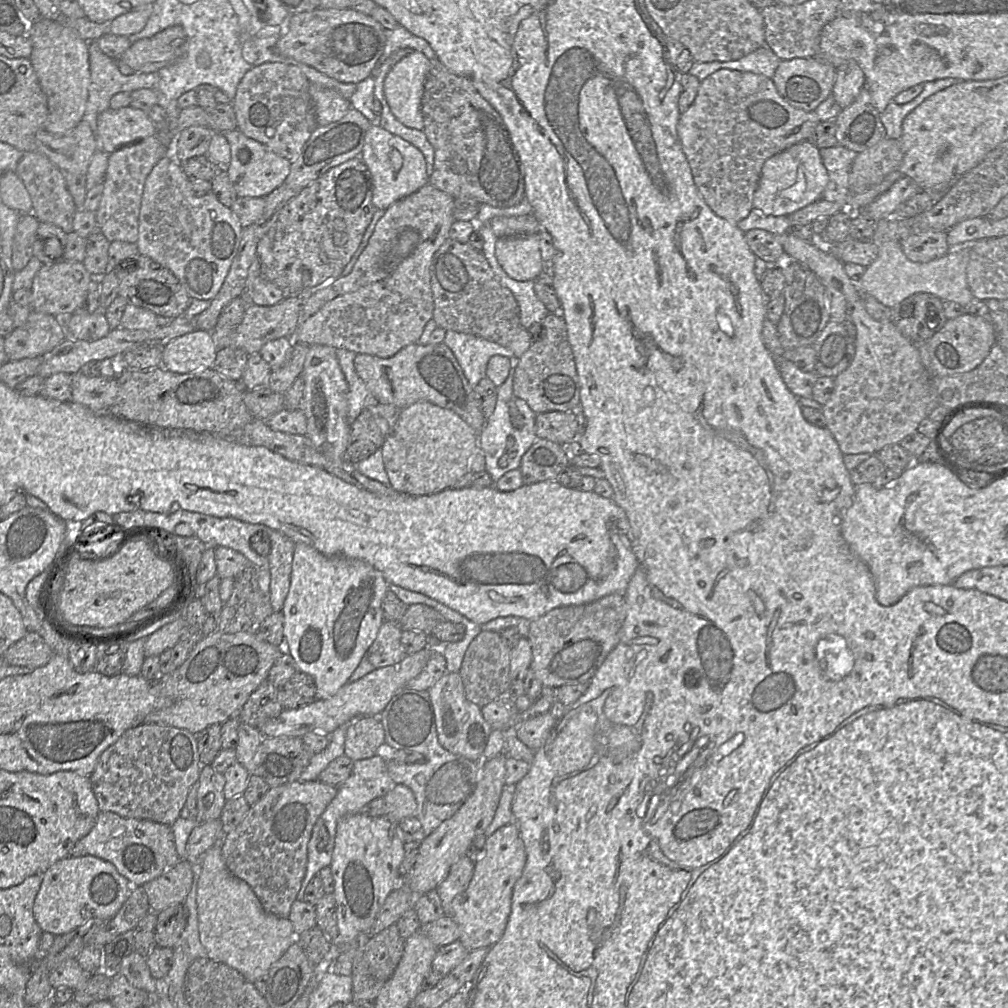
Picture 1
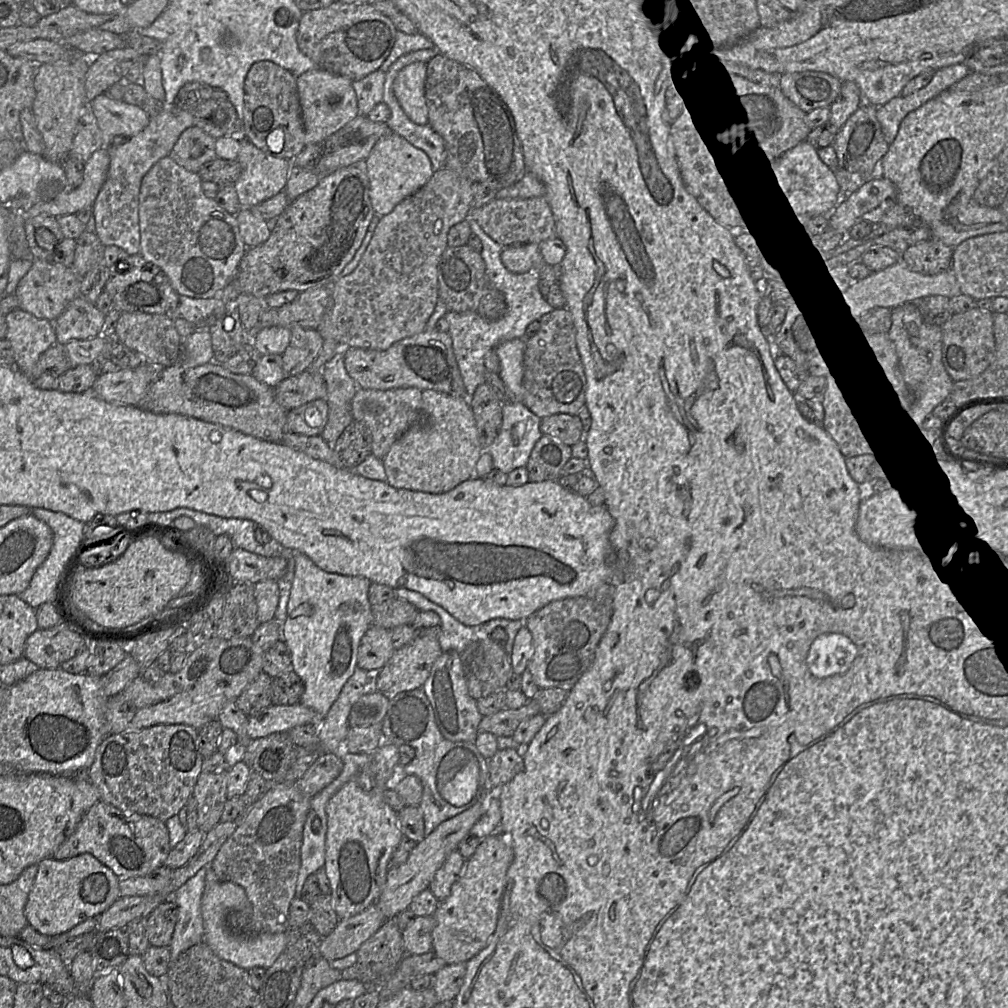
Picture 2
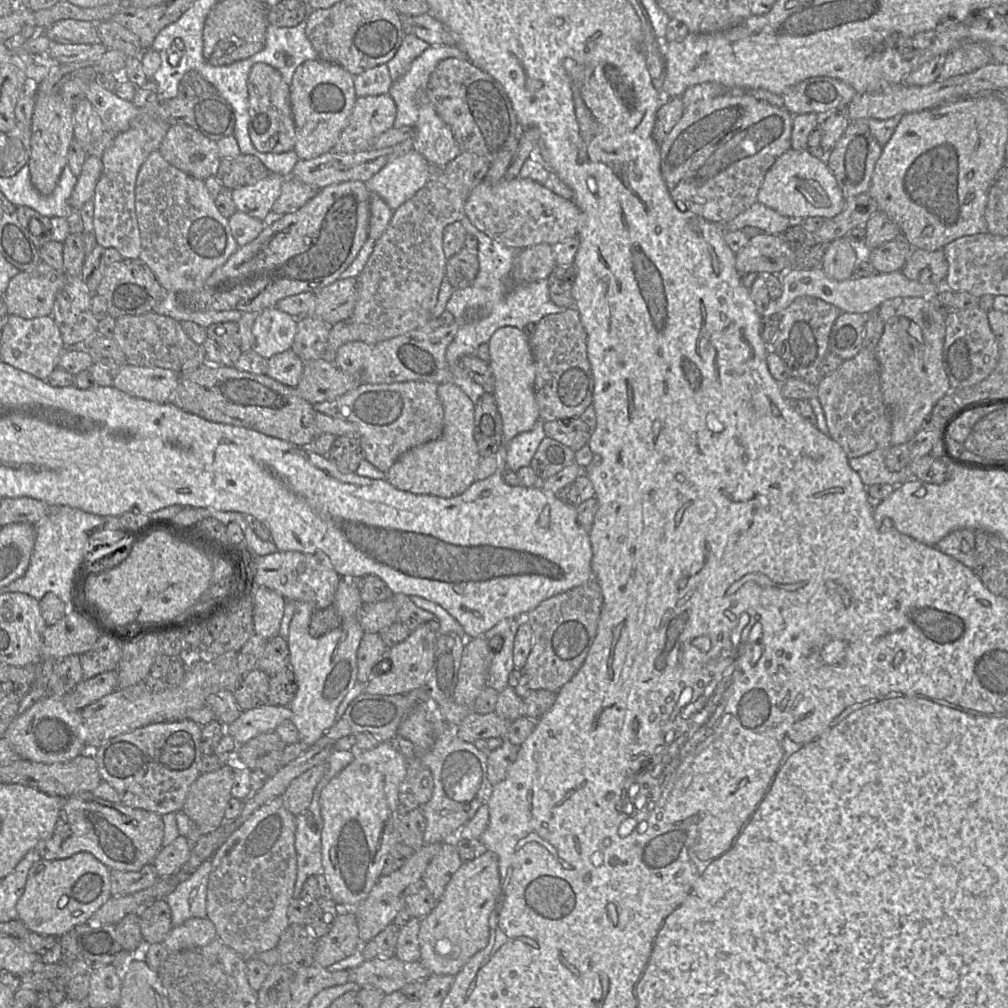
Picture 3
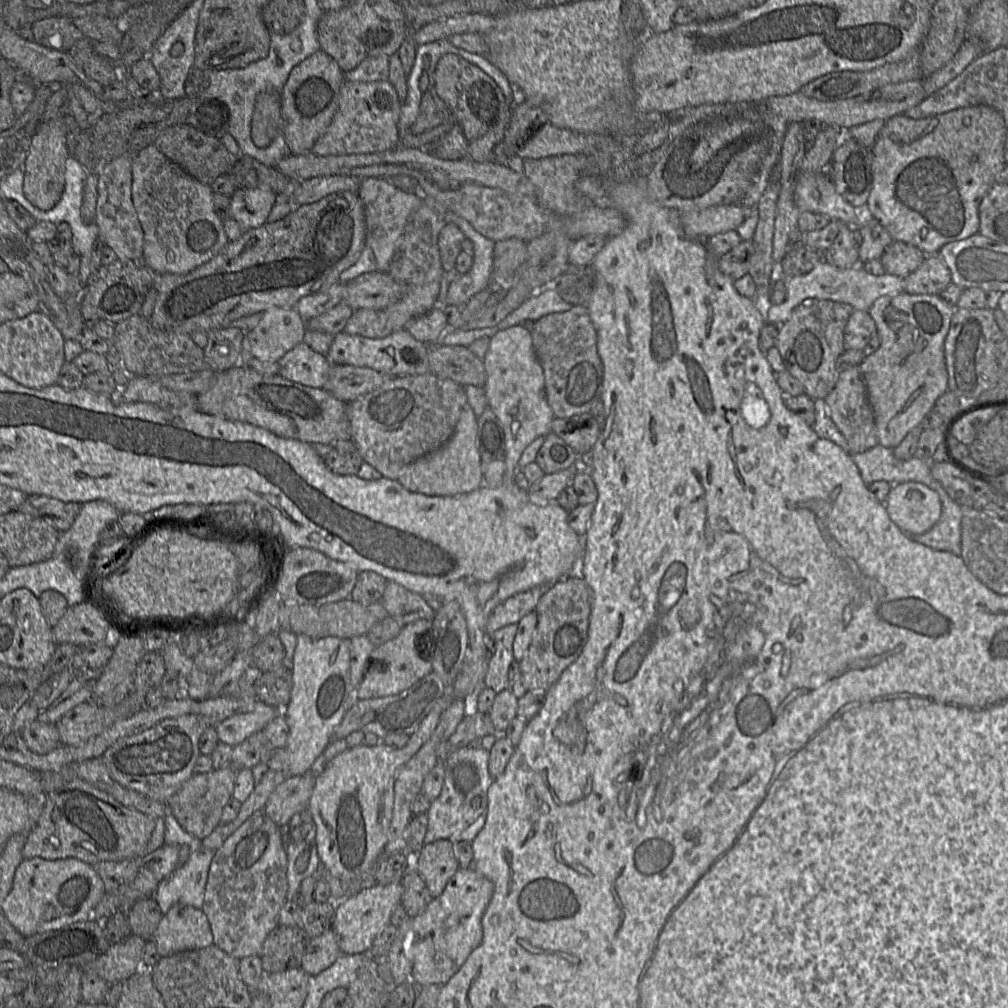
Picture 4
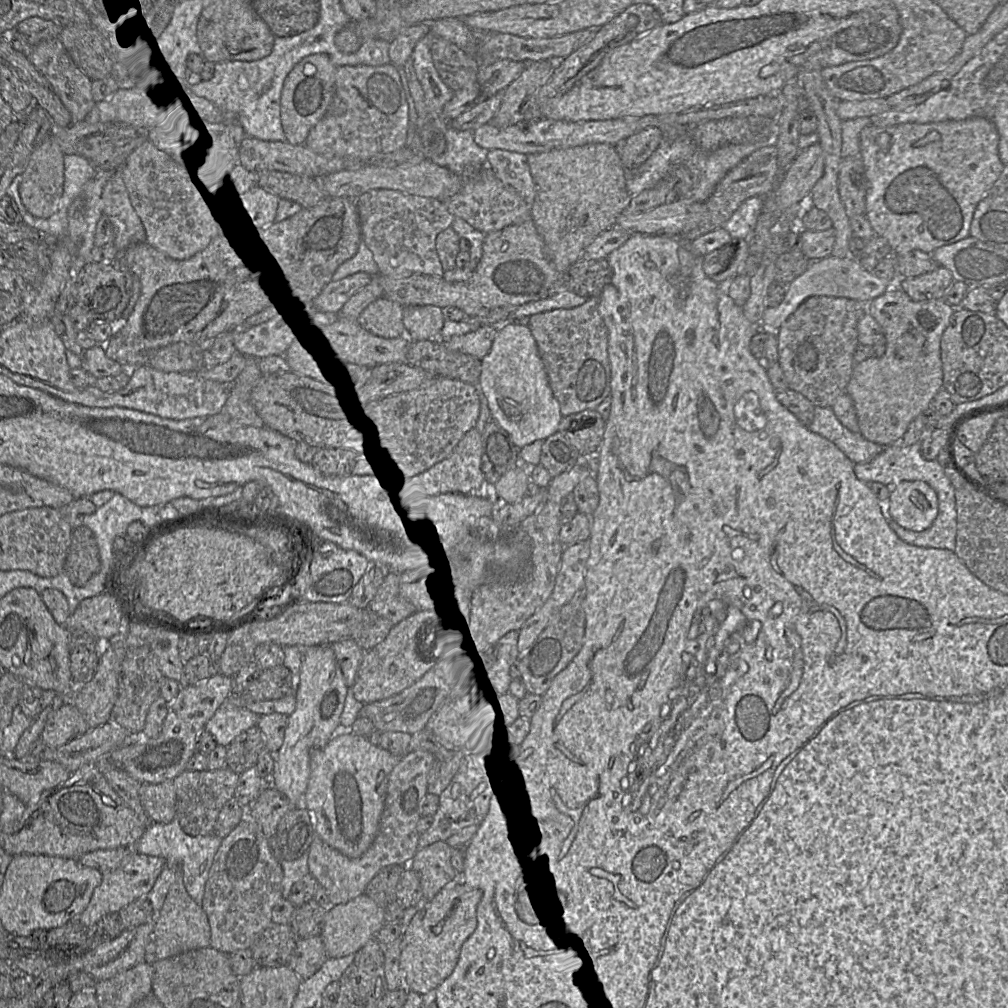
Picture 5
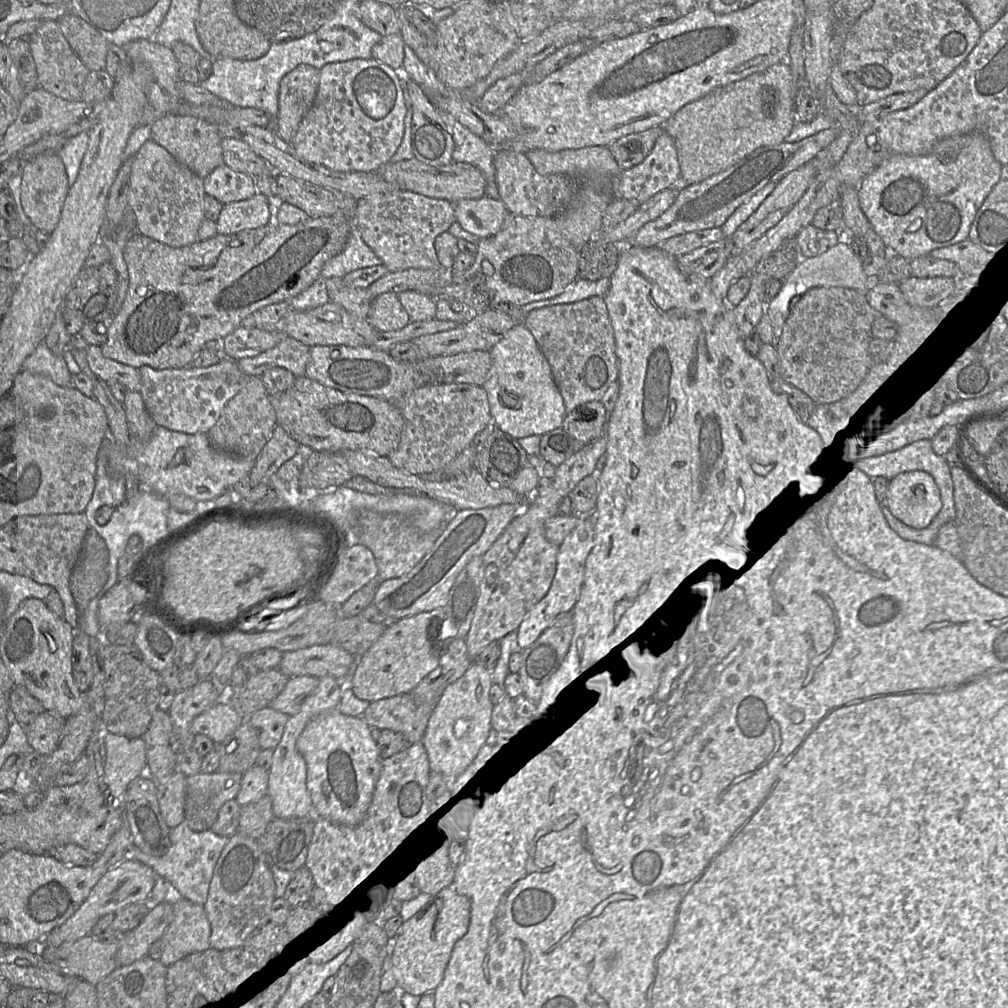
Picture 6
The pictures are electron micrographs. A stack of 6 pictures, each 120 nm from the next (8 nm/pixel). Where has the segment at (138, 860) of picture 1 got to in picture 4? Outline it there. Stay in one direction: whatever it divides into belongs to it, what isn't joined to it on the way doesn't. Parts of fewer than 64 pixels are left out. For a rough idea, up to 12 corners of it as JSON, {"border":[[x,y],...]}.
{"border":[[76,778],[45,795],[24,859],[144,856],[156,818]]}

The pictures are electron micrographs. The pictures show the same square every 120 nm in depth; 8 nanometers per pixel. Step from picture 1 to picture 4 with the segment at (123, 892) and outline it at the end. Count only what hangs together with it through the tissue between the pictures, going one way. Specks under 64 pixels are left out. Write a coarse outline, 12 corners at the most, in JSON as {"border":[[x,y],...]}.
{"border":[[77,858],[24,859],[1,913],[29,937],[91,919],[103,880]]}

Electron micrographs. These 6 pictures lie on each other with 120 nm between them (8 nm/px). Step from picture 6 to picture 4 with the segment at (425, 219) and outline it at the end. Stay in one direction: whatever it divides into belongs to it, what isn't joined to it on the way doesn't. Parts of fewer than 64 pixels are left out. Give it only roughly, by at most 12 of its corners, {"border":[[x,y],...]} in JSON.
{"border":[[362,178],[364,243],[387,272],[422,203],[387,178]]}

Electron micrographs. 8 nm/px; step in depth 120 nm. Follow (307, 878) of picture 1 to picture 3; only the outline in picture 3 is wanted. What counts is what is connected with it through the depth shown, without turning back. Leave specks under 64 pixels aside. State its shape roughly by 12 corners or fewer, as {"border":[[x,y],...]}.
{"border":[[296,816],[299,899],[308,877],[323,873],[321,827]]}

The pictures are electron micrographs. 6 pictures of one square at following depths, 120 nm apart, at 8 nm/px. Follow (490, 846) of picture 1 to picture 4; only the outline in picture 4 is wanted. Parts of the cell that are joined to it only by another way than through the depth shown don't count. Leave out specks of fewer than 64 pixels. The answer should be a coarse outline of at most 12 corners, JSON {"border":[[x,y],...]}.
{"border":[[459,869],[412,919],[412,976],[446,984],[482,942],[493,883]]}

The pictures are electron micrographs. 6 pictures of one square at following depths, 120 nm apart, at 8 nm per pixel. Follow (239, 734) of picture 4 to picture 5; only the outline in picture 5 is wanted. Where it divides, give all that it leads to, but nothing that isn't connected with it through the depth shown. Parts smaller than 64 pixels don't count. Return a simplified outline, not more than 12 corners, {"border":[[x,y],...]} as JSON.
{"border":[[224,703],[205,725],[227,747],[258,715]]}

